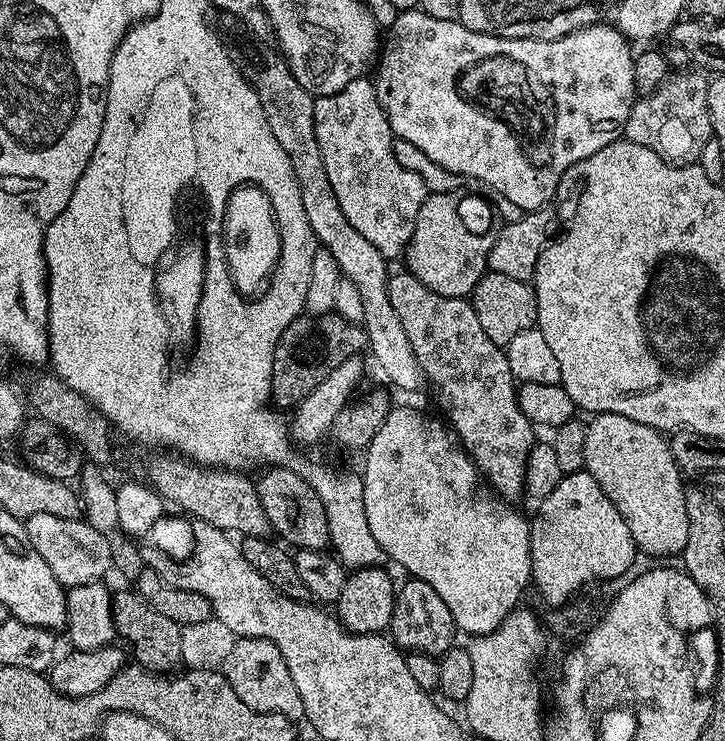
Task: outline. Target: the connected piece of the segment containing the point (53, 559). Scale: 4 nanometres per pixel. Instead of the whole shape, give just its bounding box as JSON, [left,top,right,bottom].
[24,514,113,589]

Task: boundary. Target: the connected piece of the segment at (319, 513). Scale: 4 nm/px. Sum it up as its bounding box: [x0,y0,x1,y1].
[255,466,330,551]

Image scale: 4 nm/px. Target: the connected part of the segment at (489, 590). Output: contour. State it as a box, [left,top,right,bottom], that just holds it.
[362,406,532,637]

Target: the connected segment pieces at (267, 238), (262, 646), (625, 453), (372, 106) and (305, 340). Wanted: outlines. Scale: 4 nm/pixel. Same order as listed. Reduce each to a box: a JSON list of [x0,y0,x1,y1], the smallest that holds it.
[[224,185,280,295],[222,636,304,722],[584,412,690,556],[314,78,430,262],[271,314,365,410]]

